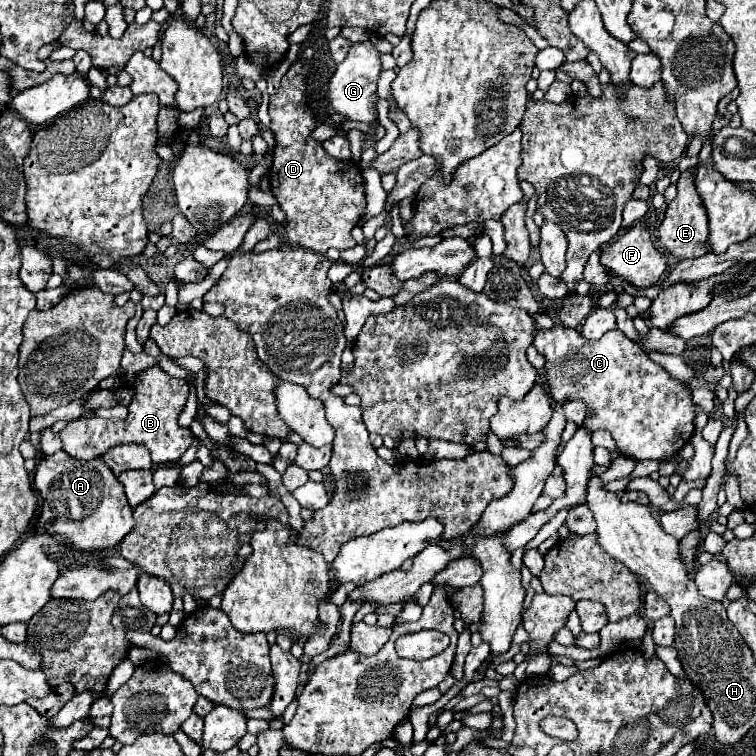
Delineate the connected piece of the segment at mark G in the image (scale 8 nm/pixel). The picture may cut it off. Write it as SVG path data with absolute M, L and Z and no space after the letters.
M359 42L353 44L347 58L337 66L331 82L329 82L329 100L331 100L331 108L351 120L359 120L359 122L377 122L377 108L375 102L379 100L377 96L377 78L379 72L383 70L381 60L379 60L379 52L375 50L375 46L371 42Z

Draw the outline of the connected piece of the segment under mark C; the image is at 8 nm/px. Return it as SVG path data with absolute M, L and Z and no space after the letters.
M555 324L549 330L535 330L533 346L545 356L545 380L553 400L583 400L593 416L585 418L585 426L591 432L607 430L623 456L633 460L667 460L677 454L693 436L695 426L695 404L691 400L689 386L669 376L659 364L655 364L635 342L631 342L621 330L609 330L601 340L589 342L577 330Z

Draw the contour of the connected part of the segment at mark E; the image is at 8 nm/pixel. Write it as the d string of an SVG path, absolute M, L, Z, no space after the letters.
M685 170L681 172L681 178L677 182L677 196L673 202L667 204L665 210L665 218L659 226L659 238L663 242L665 248L669 248L669 252L677 258L697 258L709 252L709 220L705 214L705 206L695 190L695 172L693 170Z

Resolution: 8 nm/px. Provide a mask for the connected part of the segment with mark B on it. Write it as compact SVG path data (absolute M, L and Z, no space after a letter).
M153 366L153 370L145 370L145 378L141 378L141 386L133 386L135 396L129 406L127 420L121 422L107 422L103 424L103 418L81 418L69 422L61 432L61 444L63 450L79 460L91 460L101 458L105 450L117 446L117 444L141 444L151 452L151 458L155 464L163 462L179 462L179 458L185 454L185 450L193 442L193 434L189 428L181 428L177 424L177 418L181 410L185 408L189 386L185 380L173 378L167 372L163 372L159 366Z

